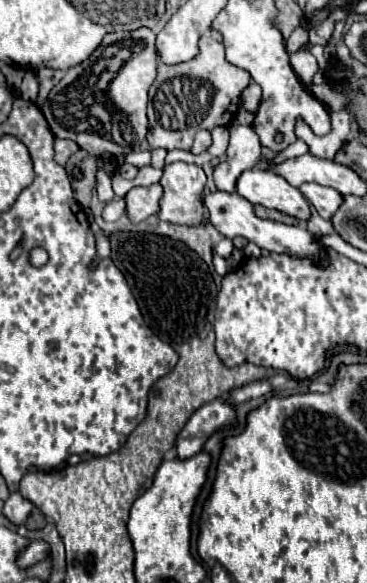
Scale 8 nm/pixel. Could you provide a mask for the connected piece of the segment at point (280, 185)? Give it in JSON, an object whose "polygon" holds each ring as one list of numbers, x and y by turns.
{"polygon":[[248,169,238,177,236,191,254,205,282,211,300,221,306,221,310,217,310,203,280,175,262,169]]}

